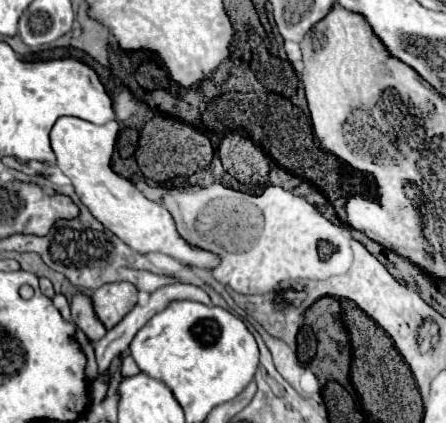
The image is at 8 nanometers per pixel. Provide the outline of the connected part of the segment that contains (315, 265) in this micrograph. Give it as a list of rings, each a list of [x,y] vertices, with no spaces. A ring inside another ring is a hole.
[[[217,183],[211,187],[181,187],[181,189],[167,191],[167,195],[163,197],[163,205],[171,211],[177,229],[181,231],[181,237],[189,239],[189,243],[197,247],[221,255],[221,265],[211,271],[213,277],[219,283],[243,295],[271,293],[277,287],[277,283],[287,279],[329,279],[331,275],[341,275],[343,255],[349,255],[349,241],[351,241],[349,233],[343,227],[337,227],[331,221],[327,221],[303,197],[297,197],[281,187],[267,185],[265,191],[257,197]],[[319,241],[331,241],[337,247],[331,261],[319,259],[319,251],[317,251]]]

